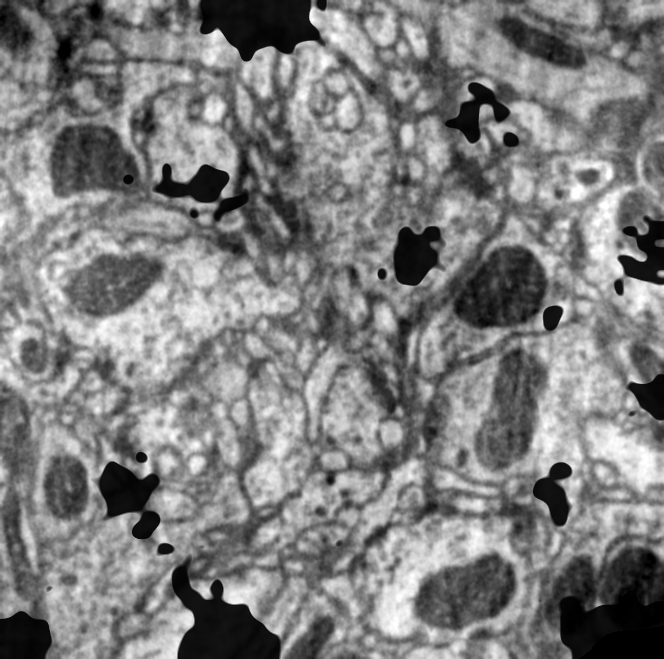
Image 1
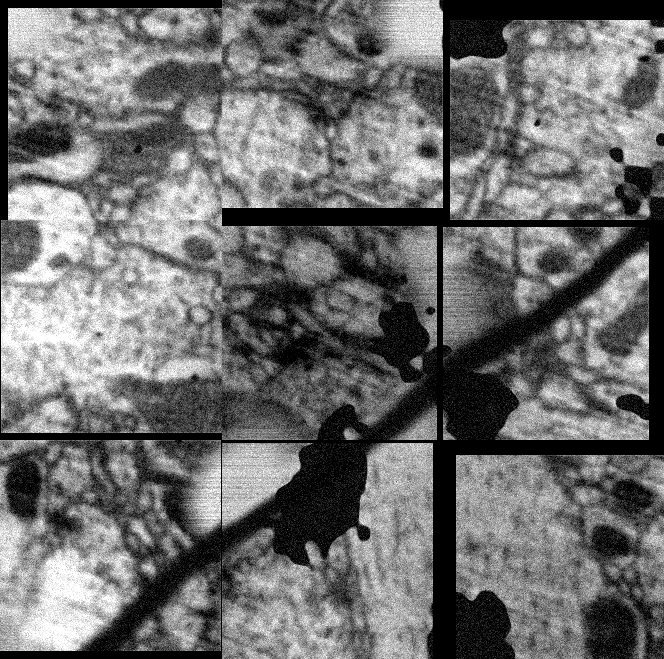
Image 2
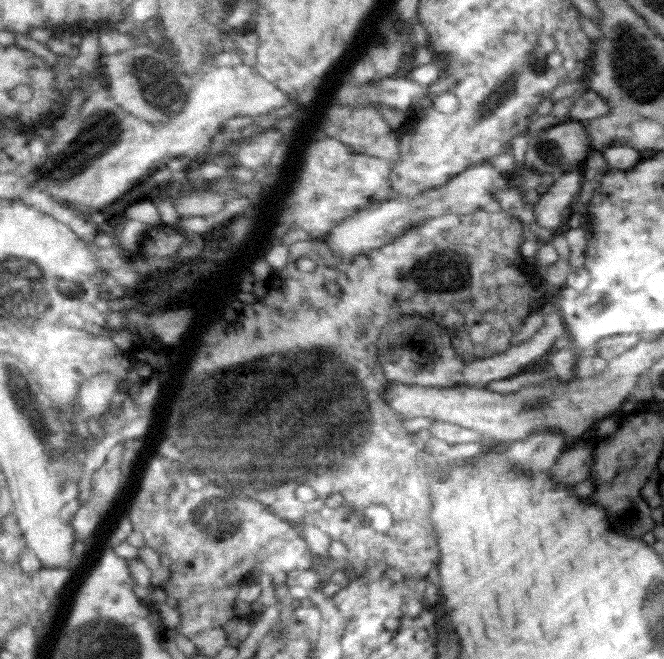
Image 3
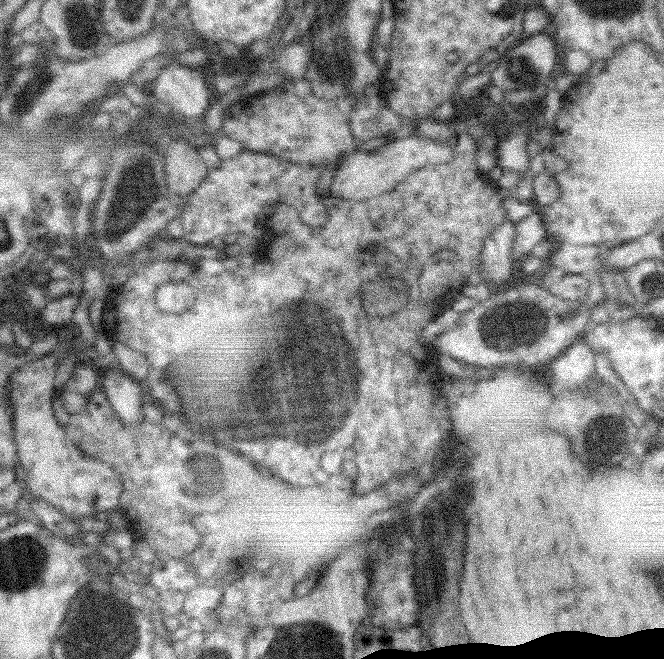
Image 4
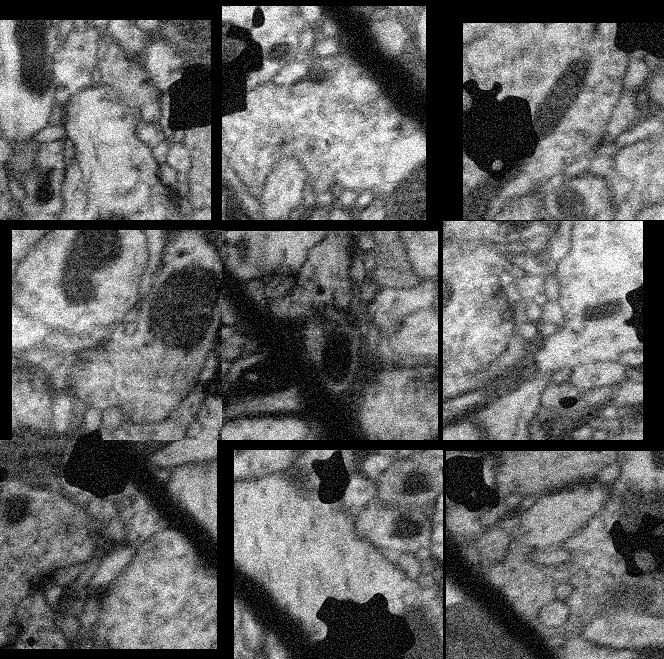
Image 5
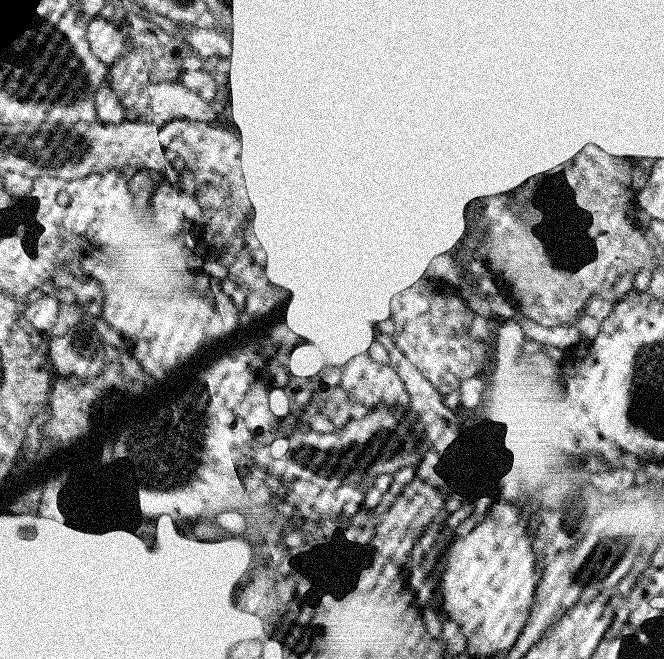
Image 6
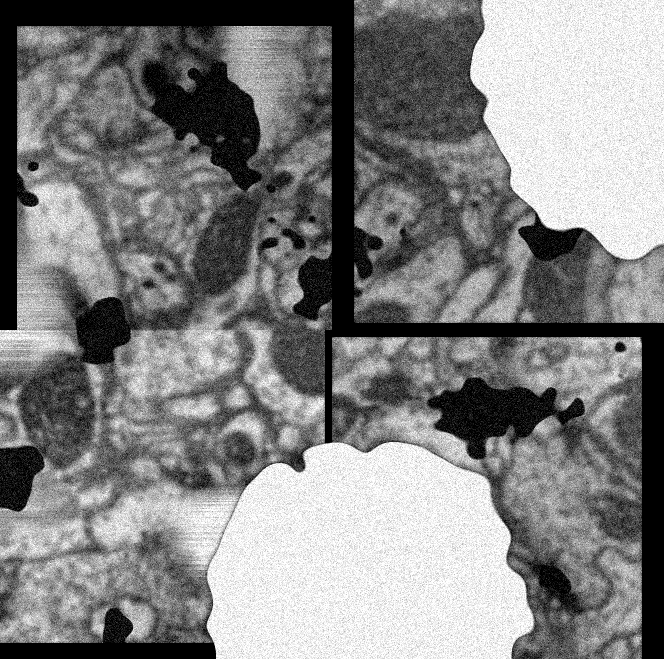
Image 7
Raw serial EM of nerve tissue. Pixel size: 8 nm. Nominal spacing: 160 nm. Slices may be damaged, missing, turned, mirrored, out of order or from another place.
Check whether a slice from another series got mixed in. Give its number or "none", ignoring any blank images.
none

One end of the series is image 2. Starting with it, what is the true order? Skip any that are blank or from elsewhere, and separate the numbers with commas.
2, 5, 3, 4, 7, 6, 1

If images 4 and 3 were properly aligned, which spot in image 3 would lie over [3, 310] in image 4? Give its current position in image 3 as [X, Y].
[63, 362]

